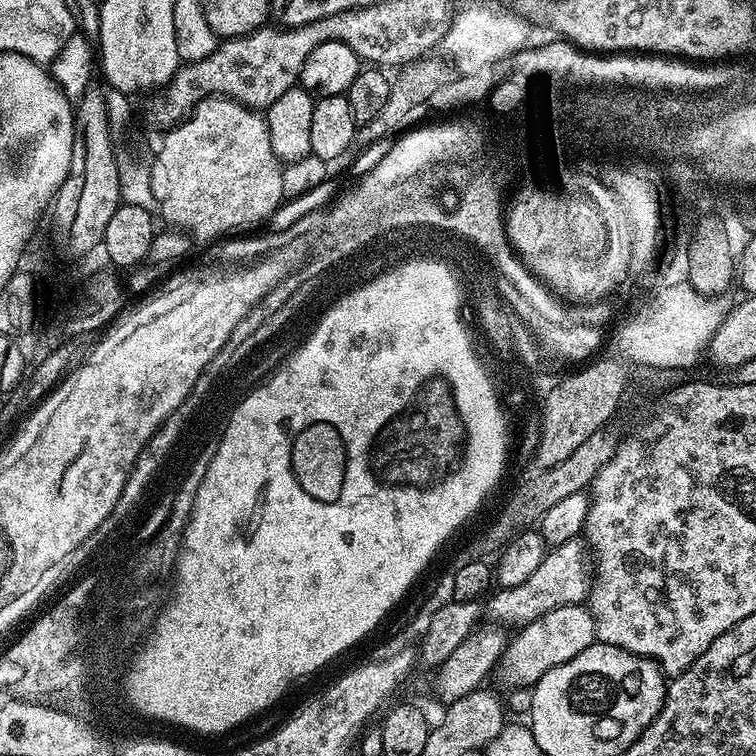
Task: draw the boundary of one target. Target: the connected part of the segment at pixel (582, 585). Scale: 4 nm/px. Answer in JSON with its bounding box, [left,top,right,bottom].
[487,539,593,626]

